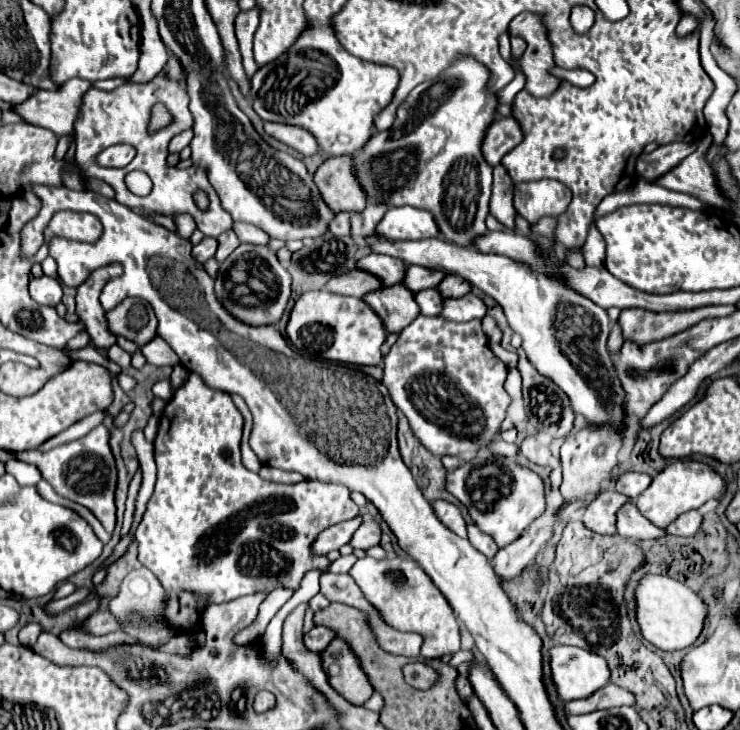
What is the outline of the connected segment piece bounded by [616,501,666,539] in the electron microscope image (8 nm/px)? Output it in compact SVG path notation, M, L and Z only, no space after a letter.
M632 501L624 503L620 507L620 513L616 513L616 533L626 539L656 539L666 535L650 521L644 521L642 513Z

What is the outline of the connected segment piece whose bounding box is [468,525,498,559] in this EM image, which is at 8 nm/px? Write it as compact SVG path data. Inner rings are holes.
M468 525L468 541L470 541L480 553L484 553L488 559L494 557L496 551L498 551L498 547L496 547L496 543L492 541L492 537L488 537L486 533L482 533L476 525Z

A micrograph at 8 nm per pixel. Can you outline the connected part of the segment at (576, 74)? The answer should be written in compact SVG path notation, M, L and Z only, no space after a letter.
M585 69L568 71L565 80L570 81L570 83L572 83L572 85L576 85L576 87L590 87L590 85L594 83L594 77L592 77L592 73Z

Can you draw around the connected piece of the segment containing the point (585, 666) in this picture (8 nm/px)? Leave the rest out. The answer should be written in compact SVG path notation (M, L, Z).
M554 645L550 649L552 681L564 701L582 699L608 683L610 671L602 657L580 647Z

